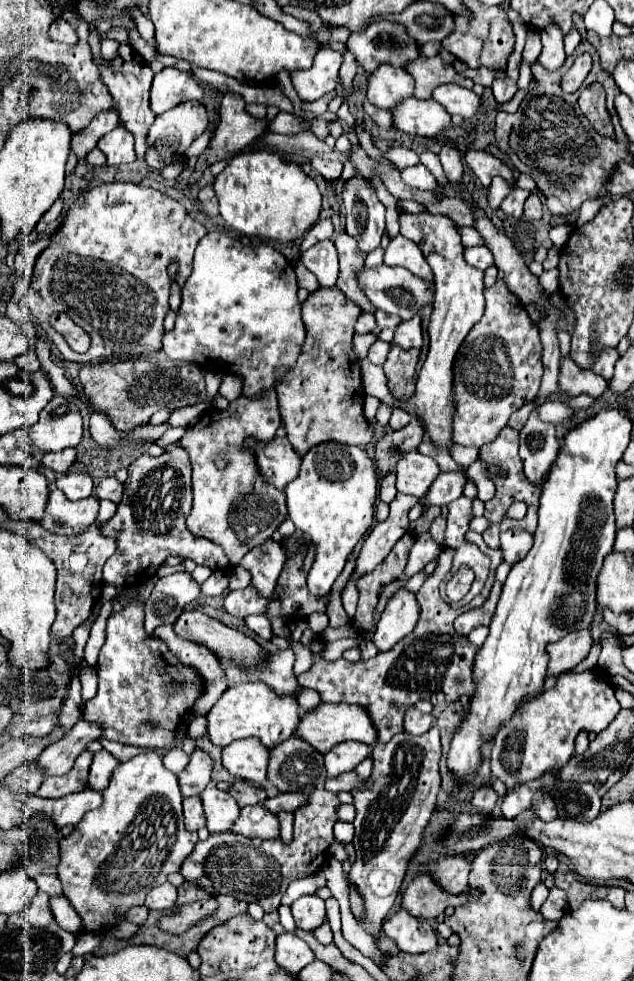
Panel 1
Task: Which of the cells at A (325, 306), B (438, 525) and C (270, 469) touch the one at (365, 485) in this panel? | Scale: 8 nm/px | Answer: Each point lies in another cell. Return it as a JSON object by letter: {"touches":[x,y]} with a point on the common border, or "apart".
{"A":{"touches":[336,442]},"B":"apart","C":{"touches":[298,473]}}

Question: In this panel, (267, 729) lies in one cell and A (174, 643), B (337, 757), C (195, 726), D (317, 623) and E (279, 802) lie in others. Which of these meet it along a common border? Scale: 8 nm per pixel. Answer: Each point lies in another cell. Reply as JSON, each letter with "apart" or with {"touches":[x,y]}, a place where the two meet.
{"A":{"touches":[217,700]},"B":"apart","C":{"touches":[206,723]},"D":"apart","E":"apart"}

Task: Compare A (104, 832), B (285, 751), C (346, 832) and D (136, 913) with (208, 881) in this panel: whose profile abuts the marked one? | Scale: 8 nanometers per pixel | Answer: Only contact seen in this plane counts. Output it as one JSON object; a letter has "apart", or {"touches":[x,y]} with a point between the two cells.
{"A":{"touches":[183,860]},"B":{"touches":[314,789]},"C":{"touches":[333,829]},"D":"apart"}

